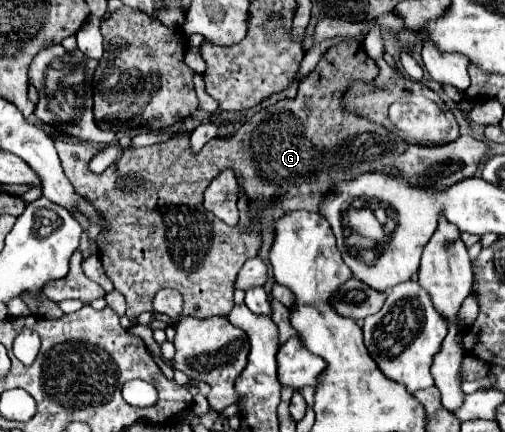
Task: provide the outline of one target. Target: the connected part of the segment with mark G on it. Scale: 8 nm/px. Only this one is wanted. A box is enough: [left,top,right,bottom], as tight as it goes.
[54,18,488,318]

